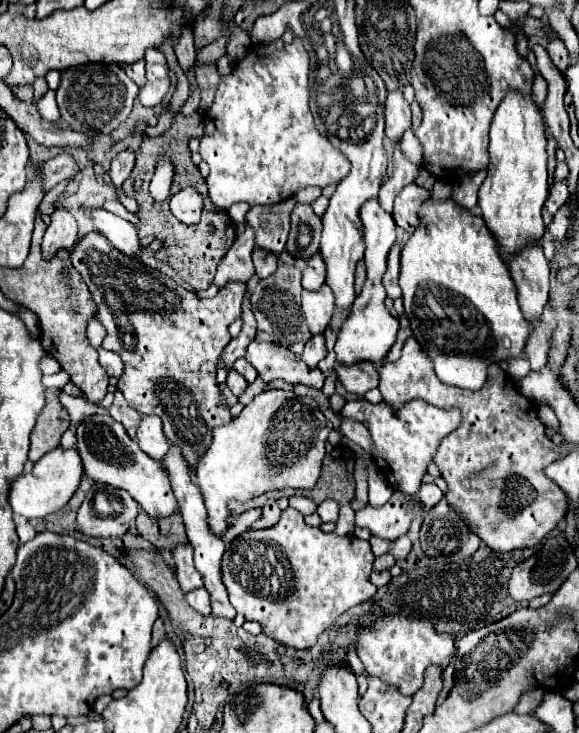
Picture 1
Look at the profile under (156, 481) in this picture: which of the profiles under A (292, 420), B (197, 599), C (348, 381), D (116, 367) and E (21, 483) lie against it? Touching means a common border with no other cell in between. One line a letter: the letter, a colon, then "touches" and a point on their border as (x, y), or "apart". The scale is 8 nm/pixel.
A: apart
B: apart
C: apart
D: apart
E: touches (80, 459)

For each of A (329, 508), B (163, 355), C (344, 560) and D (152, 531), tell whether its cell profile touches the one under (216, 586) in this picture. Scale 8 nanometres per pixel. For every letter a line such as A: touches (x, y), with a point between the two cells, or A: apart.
A: apart
B: touches (182, 457)
C: touches (223, 583)
D: touches (183, 525)

